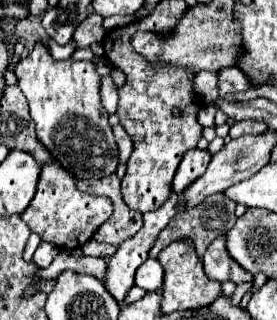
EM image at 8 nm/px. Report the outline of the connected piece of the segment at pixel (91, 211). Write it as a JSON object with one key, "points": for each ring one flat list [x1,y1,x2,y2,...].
{"points":[[50,162,42,166,36,194,20,218,28,224,30,232,36,232,44,242,50,242,62,250,74,250,86,244,94,232,110,218,110,214,112,202,108,198,80,192,76,188,76,178,60,164]]}

